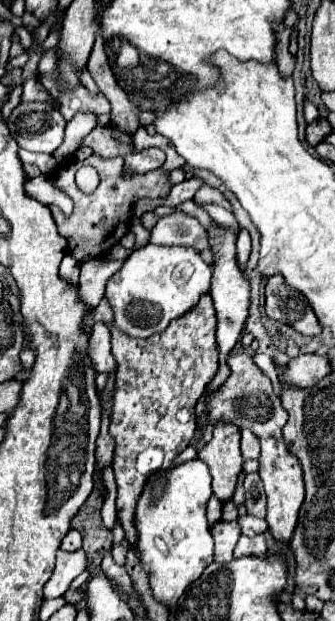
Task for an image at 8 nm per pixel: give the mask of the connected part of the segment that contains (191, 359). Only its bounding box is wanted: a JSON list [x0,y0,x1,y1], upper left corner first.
[109,295,219,545]

